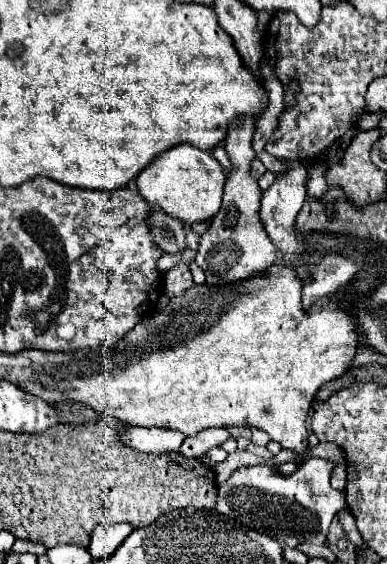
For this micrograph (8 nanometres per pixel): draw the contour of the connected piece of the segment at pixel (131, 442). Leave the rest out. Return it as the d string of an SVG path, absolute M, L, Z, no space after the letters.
M129 427L121 435L127 447L145 453L165 453L165 451L179 451L179 433L171 429L143 429L143 427Z

